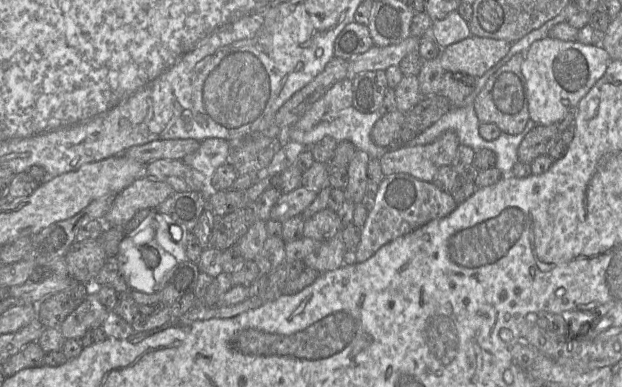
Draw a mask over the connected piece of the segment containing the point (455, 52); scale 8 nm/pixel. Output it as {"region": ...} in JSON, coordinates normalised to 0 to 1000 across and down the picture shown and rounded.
{"region":[[[756,90],[709,129],[707,160],[717,186],[740,186],[773,199],[818,132],[822,111]]]}

